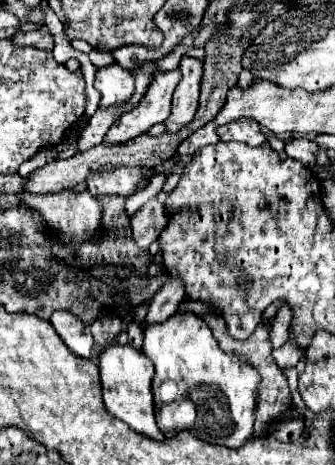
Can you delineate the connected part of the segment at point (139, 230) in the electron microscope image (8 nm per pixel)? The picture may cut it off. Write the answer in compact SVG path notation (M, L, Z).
M147 202L131 219L132 236L138 248L148 248L166 228L168 218L163 210L163 205L151 207Z

